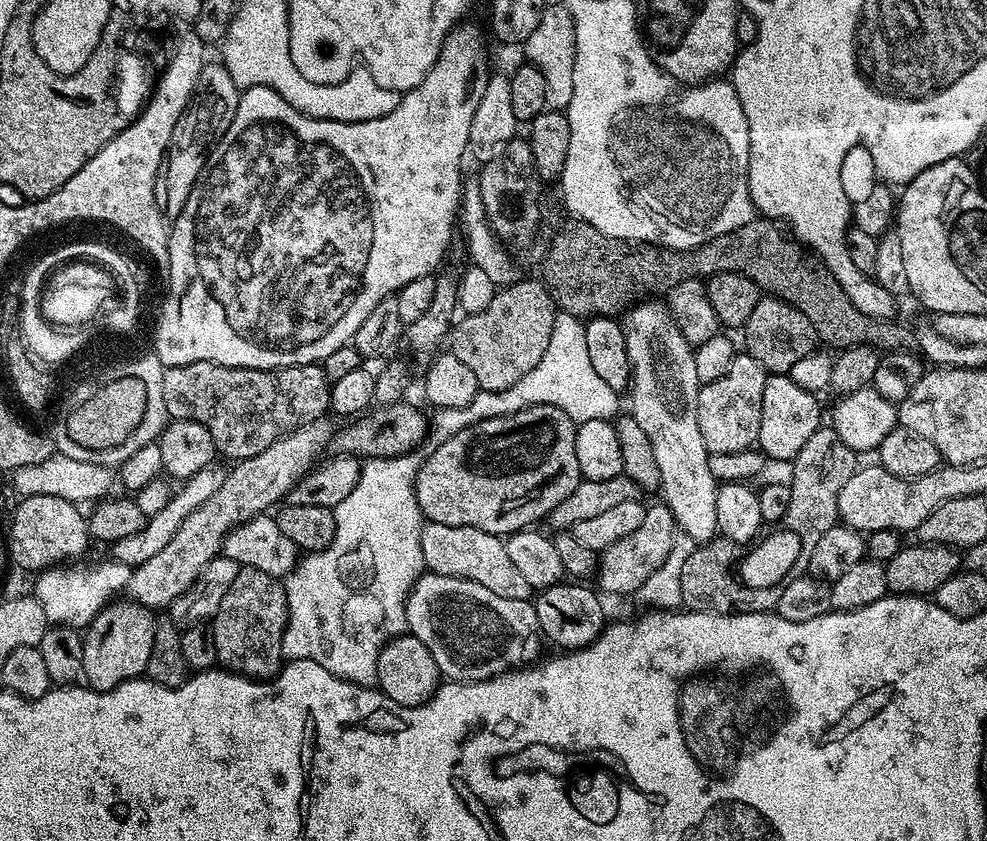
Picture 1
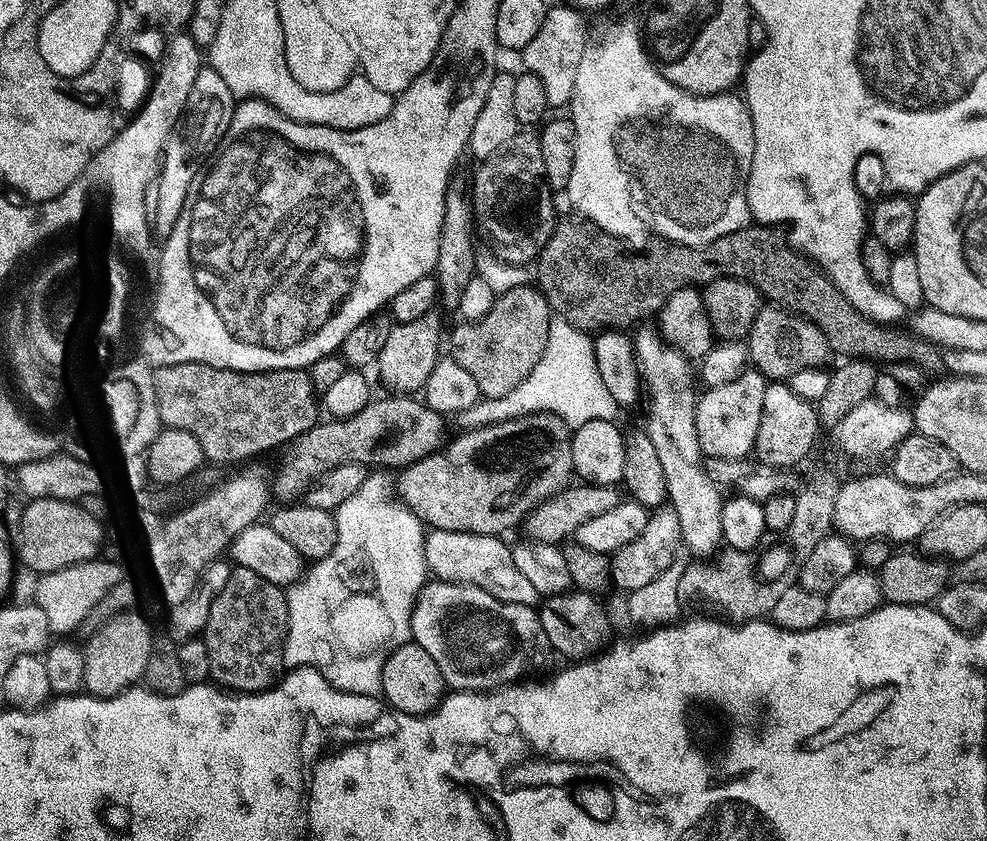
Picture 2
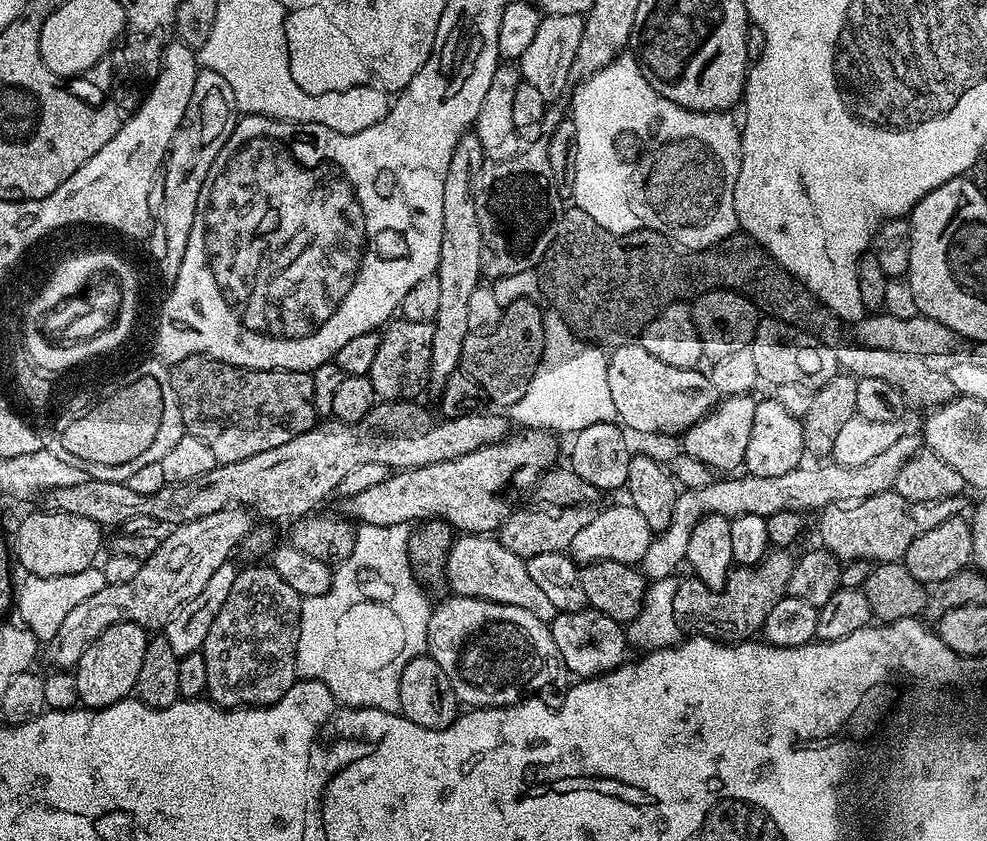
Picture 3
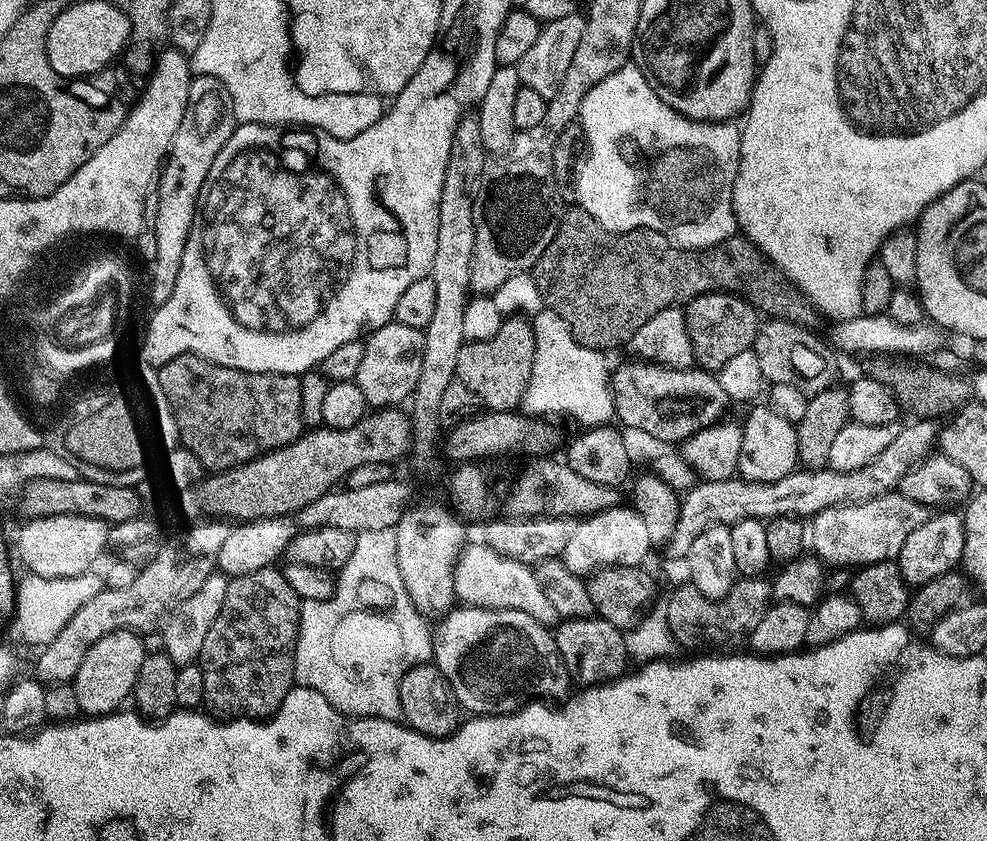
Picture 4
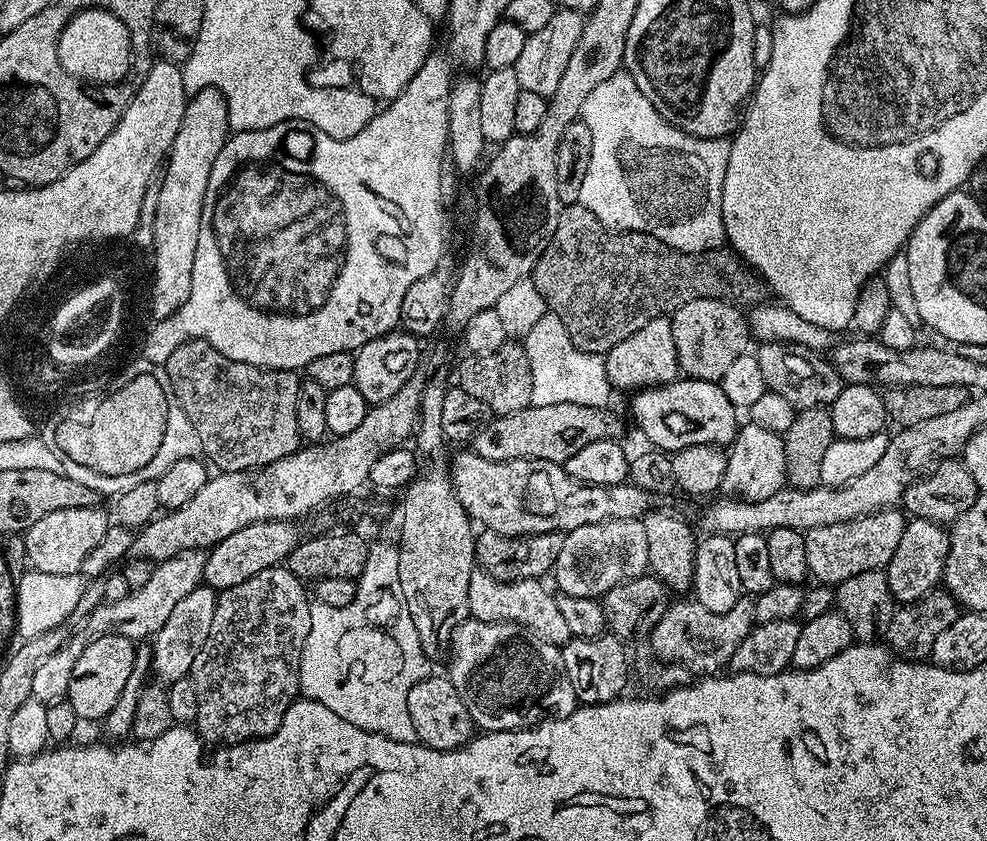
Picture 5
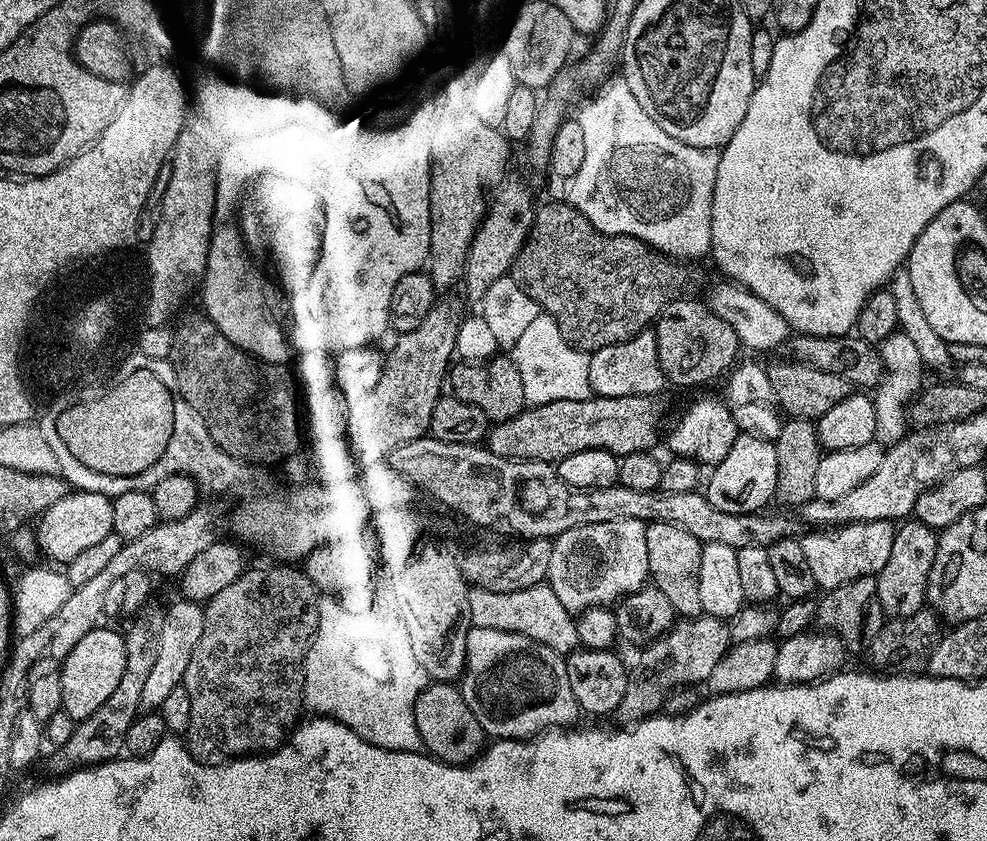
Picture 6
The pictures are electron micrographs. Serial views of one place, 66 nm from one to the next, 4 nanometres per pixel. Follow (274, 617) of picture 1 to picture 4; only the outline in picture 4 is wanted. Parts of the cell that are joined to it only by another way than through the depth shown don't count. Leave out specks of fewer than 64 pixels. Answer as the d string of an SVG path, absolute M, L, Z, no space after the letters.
M274 566L229 579L226 598L223 599L222 610L219 611L213 625L210 626L210 632L206 635L206 640L202 645L198 659L200 669L202 670L202 679L206 682L204 704L209 713L215 714L220 718L270 718L277 712L282 706L286 694L294 687L294 681L296 679L296 639L300 636L301 603L300 596L294 590L293 586L289 584L288 580L286 580L283 571Z

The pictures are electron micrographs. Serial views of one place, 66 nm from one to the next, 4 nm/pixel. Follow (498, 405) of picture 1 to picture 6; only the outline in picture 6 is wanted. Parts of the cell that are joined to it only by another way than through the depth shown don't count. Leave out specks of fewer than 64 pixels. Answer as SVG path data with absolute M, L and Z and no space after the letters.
M541 314L536 318L526 329L526 334L522 334L518 348L520 357L515 357L514 363L522 374L524 399L529 405L559 400L587 400L593 395L589 357L568 343L553 316Z

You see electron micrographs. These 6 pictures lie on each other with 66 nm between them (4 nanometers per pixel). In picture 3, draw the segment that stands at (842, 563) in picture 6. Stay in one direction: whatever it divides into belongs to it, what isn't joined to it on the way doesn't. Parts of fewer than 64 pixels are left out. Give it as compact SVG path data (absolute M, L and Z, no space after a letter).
M893 490L878 492L851 502L829 504L819 513L819 543L840 562L896 562L906 554L910 542L914 542L918 534L942 522L949 515L950 508L947 506L944 502L911 501Z

